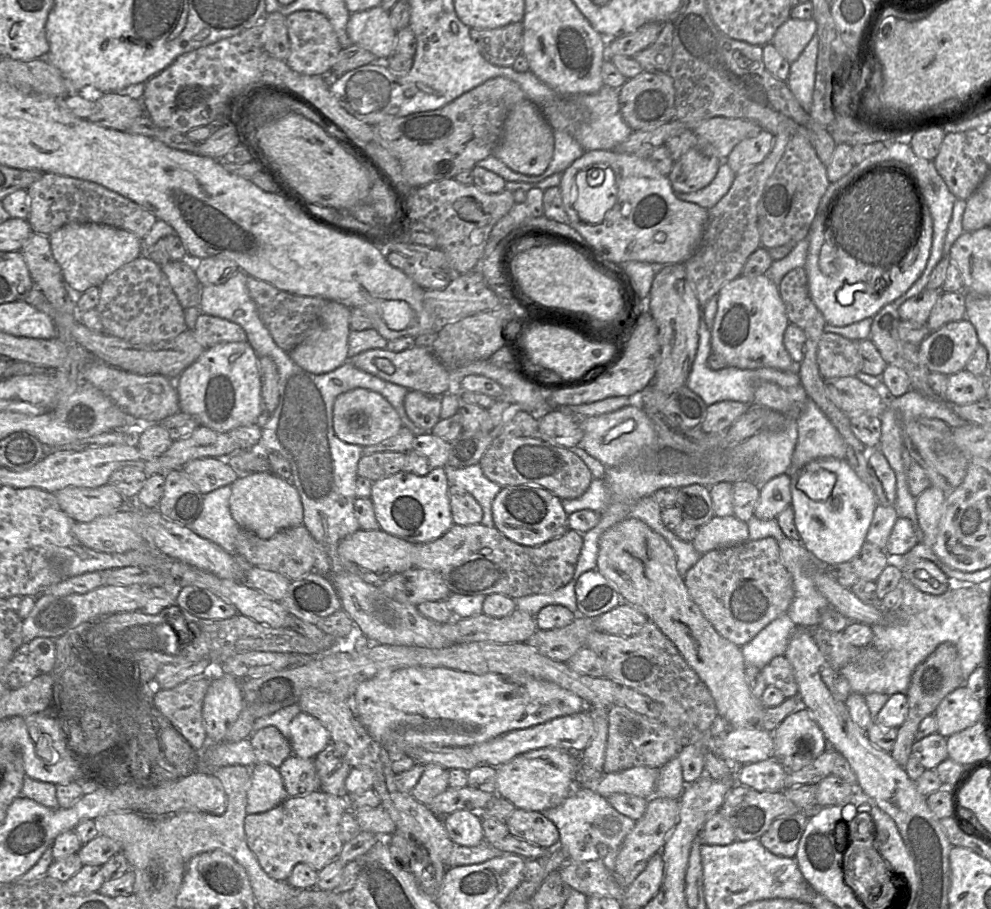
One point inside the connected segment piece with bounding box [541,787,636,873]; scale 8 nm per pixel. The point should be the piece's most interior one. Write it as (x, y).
(585, 819)

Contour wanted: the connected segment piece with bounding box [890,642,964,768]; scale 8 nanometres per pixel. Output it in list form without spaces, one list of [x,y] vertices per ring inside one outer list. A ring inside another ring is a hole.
[[[943,642],[914,670],[910,685],[906,692],[908,701],[908,715],[904,723],[898,728],[897,738],[892,751],[892,758],[901,767],[905,767],[912,752],[915,736],[921,721],[929,715],[934,715],[941,701],[955,689],[964,684],[960,658],[954,644]]]

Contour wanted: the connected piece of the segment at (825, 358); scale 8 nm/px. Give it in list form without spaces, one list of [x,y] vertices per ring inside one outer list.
[[[822,334],[817,351],[817,364],[823,379],[856,376],[860,372],[858,341],[839,334]]]

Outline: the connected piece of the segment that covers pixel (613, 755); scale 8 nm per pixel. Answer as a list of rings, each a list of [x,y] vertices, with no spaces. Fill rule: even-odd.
[[[614,704],[608,711],[609,727],[604,773],[622,771],[636,766],[661,768],[678,756],[681,746],[672,729],[660,720],[652,720],[631,709]]]

